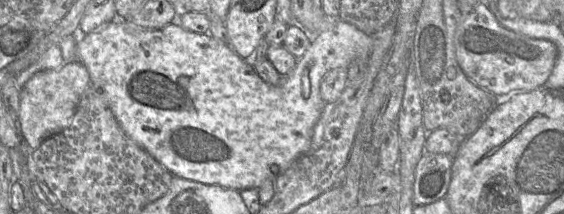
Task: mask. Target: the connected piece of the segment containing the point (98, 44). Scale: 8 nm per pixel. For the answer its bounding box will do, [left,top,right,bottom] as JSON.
[76,19,373,191]

